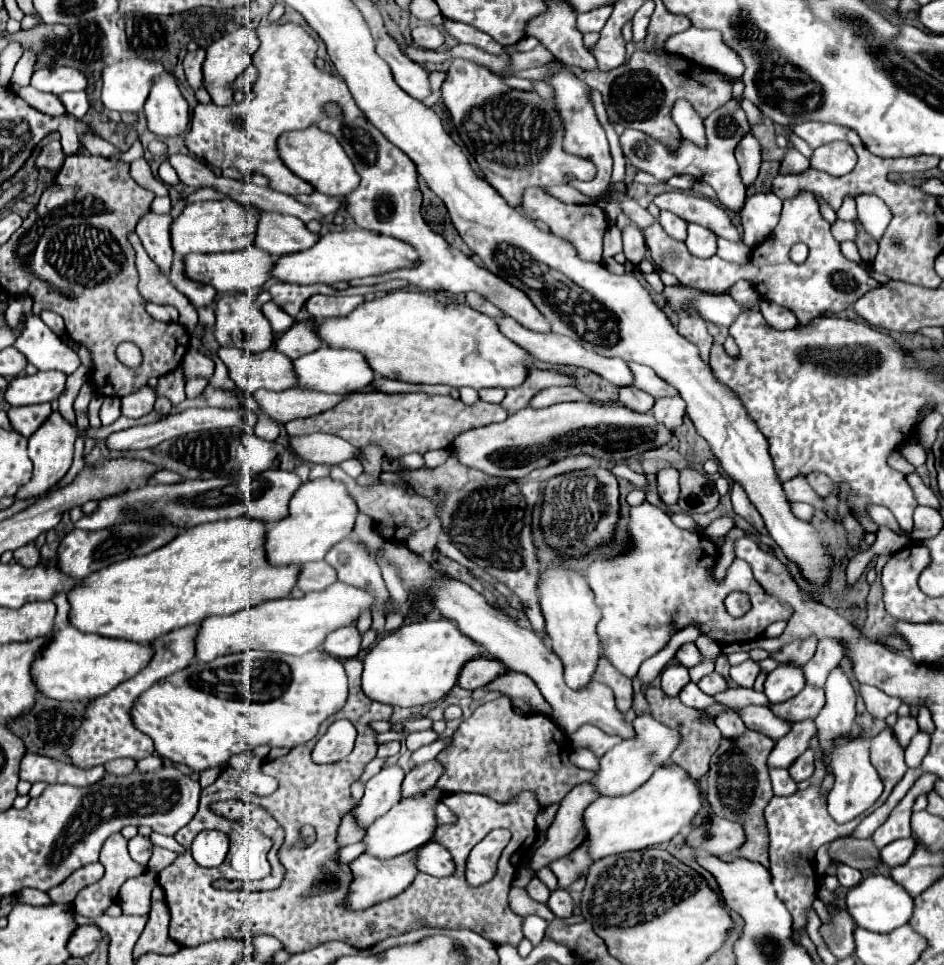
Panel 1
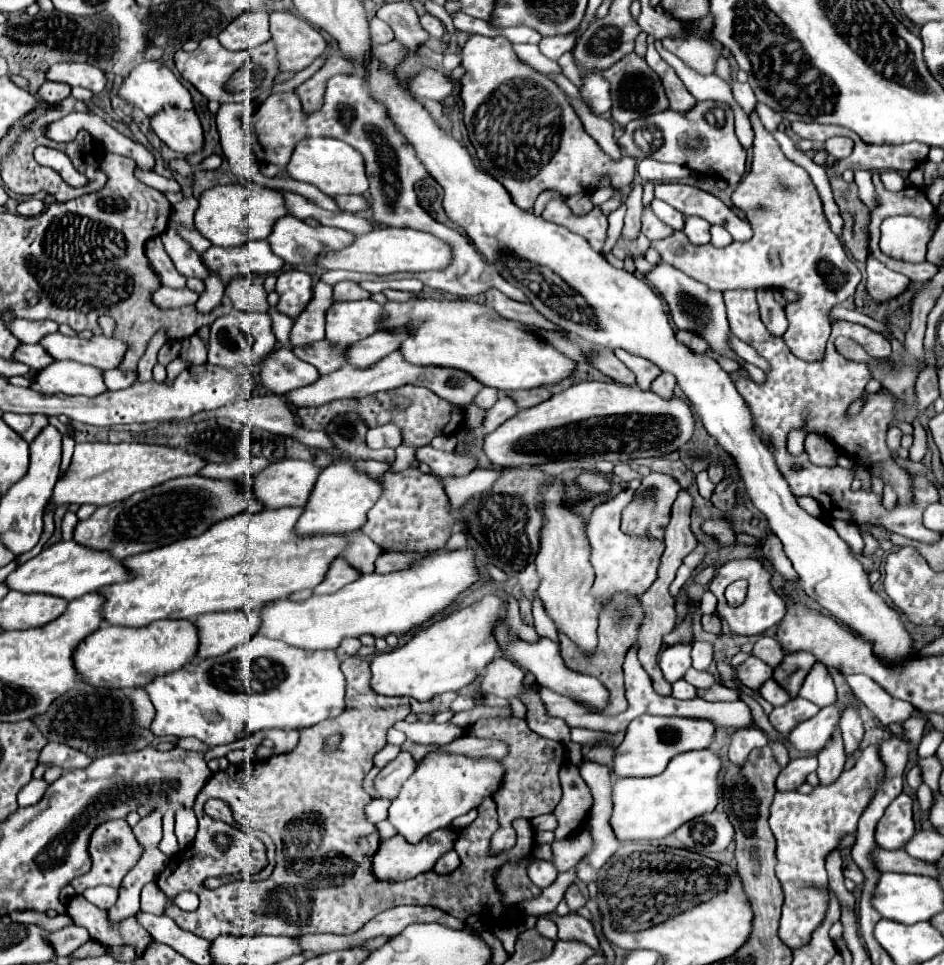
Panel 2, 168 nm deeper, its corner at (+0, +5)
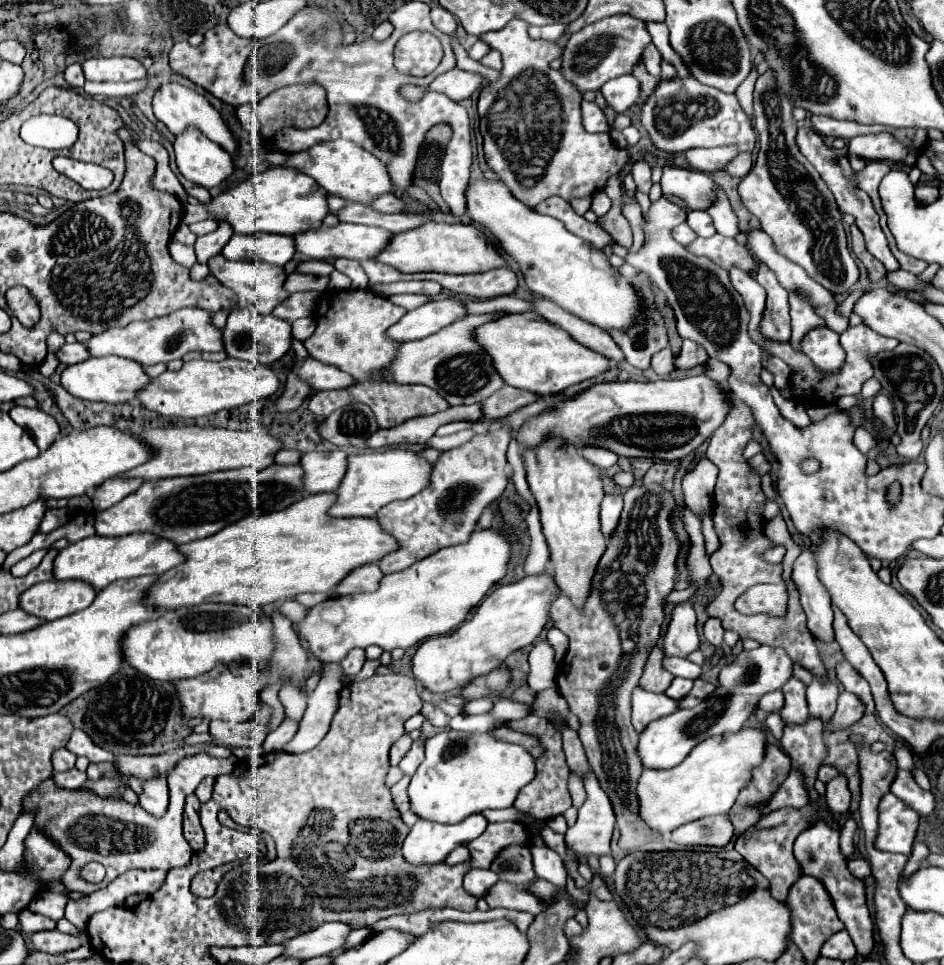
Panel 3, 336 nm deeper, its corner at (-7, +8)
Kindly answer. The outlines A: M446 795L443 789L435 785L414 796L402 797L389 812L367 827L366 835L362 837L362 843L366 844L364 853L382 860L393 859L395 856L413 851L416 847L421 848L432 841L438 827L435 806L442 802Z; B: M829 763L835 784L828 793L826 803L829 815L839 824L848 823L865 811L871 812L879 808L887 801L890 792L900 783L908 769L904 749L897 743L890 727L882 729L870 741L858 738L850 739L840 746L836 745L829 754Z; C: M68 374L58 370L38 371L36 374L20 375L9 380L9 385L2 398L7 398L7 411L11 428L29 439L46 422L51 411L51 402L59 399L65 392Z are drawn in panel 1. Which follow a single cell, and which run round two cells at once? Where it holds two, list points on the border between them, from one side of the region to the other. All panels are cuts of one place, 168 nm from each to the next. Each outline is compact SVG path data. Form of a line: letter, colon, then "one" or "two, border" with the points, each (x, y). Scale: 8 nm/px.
A: one
B: two, border (868, 741), (869, 761), (880, 778), (883, 787), (882, 792), (874, 802), (873, 808)
C: two, border (50, 403), (28, 405), (7, 406)

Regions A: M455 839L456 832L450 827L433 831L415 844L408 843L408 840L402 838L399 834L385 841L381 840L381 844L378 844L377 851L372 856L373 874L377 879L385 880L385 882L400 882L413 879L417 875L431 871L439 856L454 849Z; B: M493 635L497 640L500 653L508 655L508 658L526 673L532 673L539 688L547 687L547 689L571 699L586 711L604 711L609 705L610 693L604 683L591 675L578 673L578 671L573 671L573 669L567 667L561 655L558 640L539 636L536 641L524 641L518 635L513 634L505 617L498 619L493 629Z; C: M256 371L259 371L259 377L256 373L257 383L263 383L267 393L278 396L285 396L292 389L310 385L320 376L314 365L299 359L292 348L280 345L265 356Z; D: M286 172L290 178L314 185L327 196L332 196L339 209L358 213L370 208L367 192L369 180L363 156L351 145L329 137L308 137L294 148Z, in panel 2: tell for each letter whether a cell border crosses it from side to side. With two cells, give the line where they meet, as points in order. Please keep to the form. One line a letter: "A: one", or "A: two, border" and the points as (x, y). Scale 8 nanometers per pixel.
A: one
B: one
C: one
D: two, border (366, 195), (363, 193), (342, 193), (332, 196)

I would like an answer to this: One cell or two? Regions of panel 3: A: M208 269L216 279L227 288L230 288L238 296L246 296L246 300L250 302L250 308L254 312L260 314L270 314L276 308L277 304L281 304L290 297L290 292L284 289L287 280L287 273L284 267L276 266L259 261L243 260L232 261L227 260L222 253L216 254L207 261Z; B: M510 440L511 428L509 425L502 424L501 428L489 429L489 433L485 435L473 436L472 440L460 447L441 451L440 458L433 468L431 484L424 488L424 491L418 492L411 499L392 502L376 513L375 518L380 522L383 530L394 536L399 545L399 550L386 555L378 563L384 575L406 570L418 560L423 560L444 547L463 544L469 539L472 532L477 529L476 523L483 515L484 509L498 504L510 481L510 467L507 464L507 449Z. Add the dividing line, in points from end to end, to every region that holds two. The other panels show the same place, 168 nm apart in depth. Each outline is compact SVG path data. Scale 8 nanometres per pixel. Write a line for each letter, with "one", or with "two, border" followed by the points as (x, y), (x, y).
A: one
B: one

